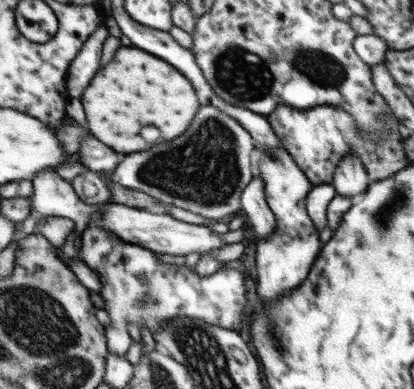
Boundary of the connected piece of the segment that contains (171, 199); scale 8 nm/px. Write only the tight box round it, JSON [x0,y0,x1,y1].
[112,106,255,220]

